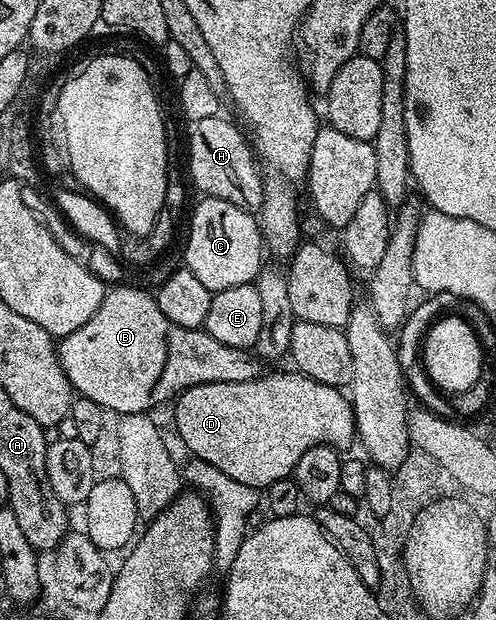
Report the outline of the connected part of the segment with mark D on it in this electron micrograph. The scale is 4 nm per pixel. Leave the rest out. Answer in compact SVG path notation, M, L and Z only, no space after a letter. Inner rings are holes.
M287 369L281 375L261 374L259 377L250 381L226 381L225 383L207 383L206 385L194 385L181 391L175 400L176 419L178 432L182 435L183 446L189 448L191 454L214 465L215 469L220 469L227 477L232 477L235 481L240 481L244 485L250 485L259 489L267 489L274 481L289 478L295 472L298 465L298 457L302 457L302 453L306 453L306 449L317 447L320 443L326 443L329 447L344 449L351 439L357 438L356 430L356 414L352 411L351 398L341 388L331 387L330 385L322 385L318 381L314 381L310 377L301 375L295 370Z

